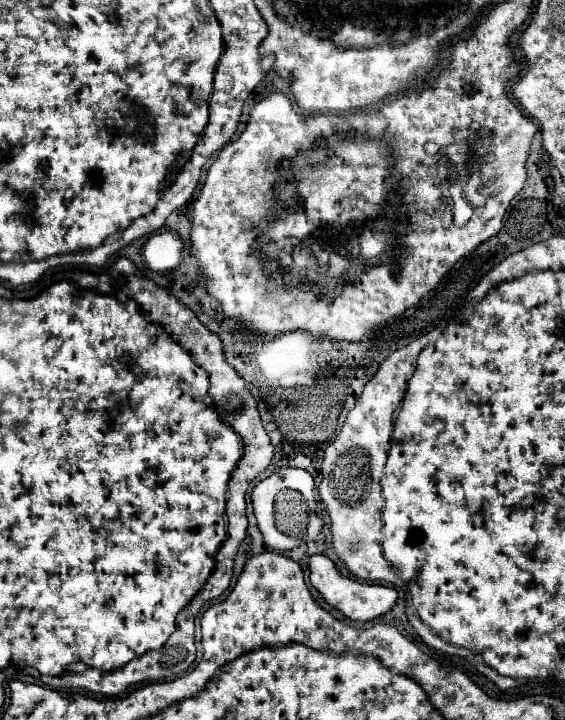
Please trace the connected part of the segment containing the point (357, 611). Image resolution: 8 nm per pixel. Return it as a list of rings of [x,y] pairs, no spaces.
[[[313,555],[309,559],[309,571],[311,571],[311,575],[309,575],[311,585],[321,593],[321,597],[329,605],[339,609],[351,621],[363,621],[363,623],[373,621],[373,619],[385,615],[387,611],[391,611],[397,601],[397,591],[391,587],[373,585],[373,583],[359,583],[355,579],[341,575],[339,569],[335,567],[335,563],[327,555]]]

